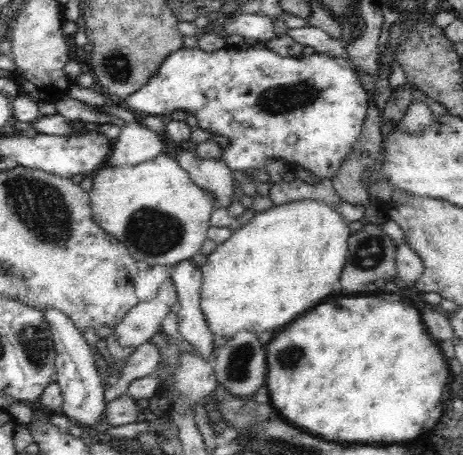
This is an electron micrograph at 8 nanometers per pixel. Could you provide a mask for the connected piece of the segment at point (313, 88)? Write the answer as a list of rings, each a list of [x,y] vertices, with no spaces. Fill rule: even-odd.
[[[253,41],[253,46],[249,48],[226,46],[225,48],[221,48],[221,50],[217,50],[217,52],[205,52],[199,47],[180,48],[163,61],[157,74],[148,83],[145,83],[139,90],[133,91],[133,94],[129,94],[129,96],[124,98],[123,106],[128,107],[134,112],[141,111],[144,112],[144,115],[155,115],[164,119],[171,116],[173,111],[187,111],[188,114],[195,115],[201,129],[215,136],[225,136],[231,141],[231,144],[224,149],[219,159],[225,161],[225,165],[231,171],[241,171],[251,179],[254,179],[254,181],[266,177],[266,162],[271,159],[283,159],[291,166],[301,166],[301,168],[313,172],[323,180],[327,178],[332,179],[337,174],[337,170],[339,170],[343,159],[351,152],[353,144],[357,144],[357,140],[359,140],[359,136],[361,136],[363,130],[366,115],[368,114],[369,95],[368,91],[361,85],[361,76],[353,70],[352,66],[347,65],[338,58],[333,58],[323,53],[313,53],[309,56],[301,55],[297,57],[282,56],[269,49],[264,43],[259,41],[255,43]]]

